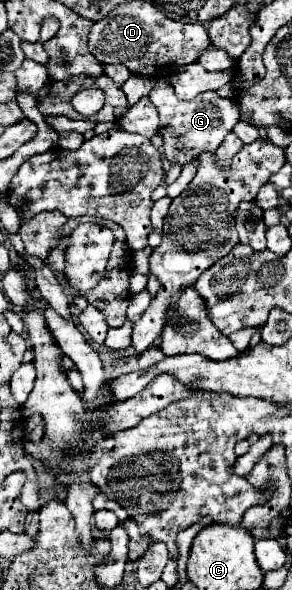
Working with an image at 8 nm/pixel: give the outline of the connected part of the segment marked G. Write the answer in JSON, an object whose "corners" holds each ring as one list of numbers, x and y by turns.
{"corners":[[158,80,148,96,160,112,160,134,164,138,164,156,168,158,168,162,186,164,200,152,214,152,238,122,236,104,228,98,220,98,216,92,206,92,196,96,194,100,184,102,176,98,172,84]]}

